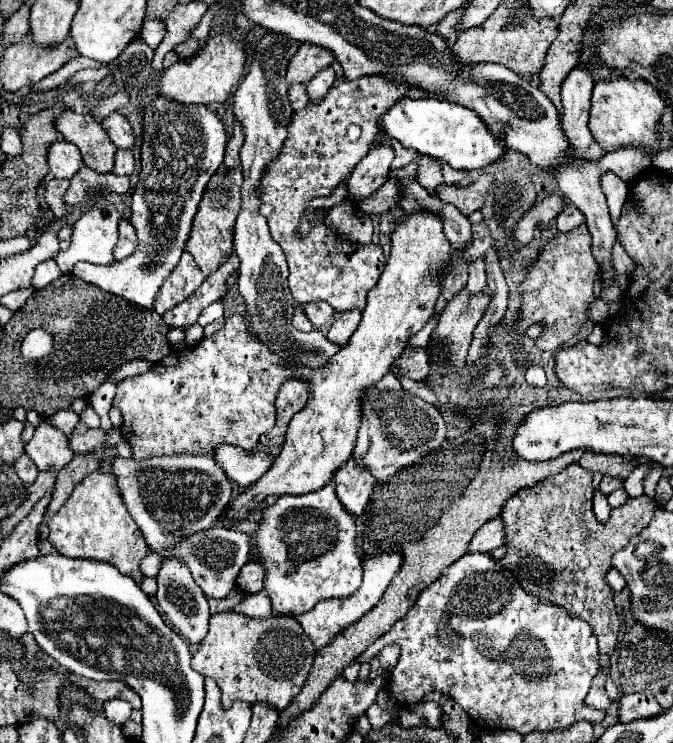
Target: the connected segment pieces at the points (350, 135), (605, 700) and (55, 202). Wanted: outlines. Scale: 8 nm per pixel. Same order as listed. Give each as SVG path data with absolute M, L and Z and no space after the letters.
M364 76L358 80L342 80L340 84L332 86L328 94L320 102L310 102L304 110L294 112L292 122L288 126L288 138L280 150L280 156L268 166L268 174L262 178L262 202L270 202L274 206L274 212L270 214L270 234L276 242L282 244L282 250L286 254L288 266L290 266L290 292L294 296L294 302L316 302L326 300L334 310L344 312L350 308L364 310L366 306L366 294L376 286L386 258L382 254L380 244L354 244L348 242L332 230L328 230L328 224L320 220L318 212L306 214L306 208L312 198L326 198L334 192L334 188L344 182L354 166L368 154L370 146L374 144L374 138L378 134L378 118L388 110L388 106L394 106L396 100L404 98L408 94L408 84L400 84L394 80L388 80L386 76Z
M598 668L598 674L592 680L592 686L590 686L590 692L588 692L588 698L586 698L586 704L588 706L600 708L600 710L608 710L610 698L606 696L606 690L604 690L606 676L608 676L608 670L606 668Z
M50 178L46 182L46 188L44 188L44 200L46 204L50 206L50 210L54 212L56 218L64 218L68 214L68 208L64 206L62 202L62 196L66 194L68 190L68 180L58 180L58 178Z

